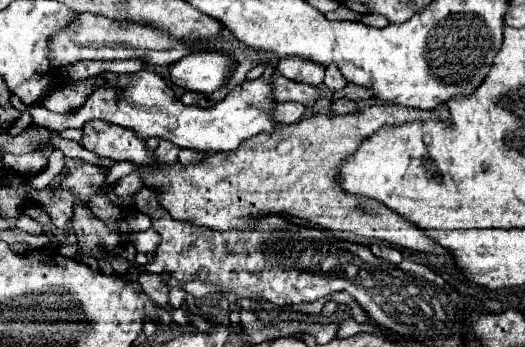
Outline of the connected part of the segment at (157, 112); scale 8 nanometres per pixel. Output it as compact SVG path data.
M142 70L134 74L114 74L104 72L104 86L96 88L92 96L84 102L80 112L64 116L62 128L82 128L86 122L98 118L108 124L130 128L138 138L162 138L170 140L180 148L192 148L200 152L228 152L238 148L242 140L258 132L274 132L276 118L272 116L272 84L270 70L260 78L248 80L246 84L236 86L222 102L216 102L210 108L184 106L180 100L174 100L172 88L154 72Z

